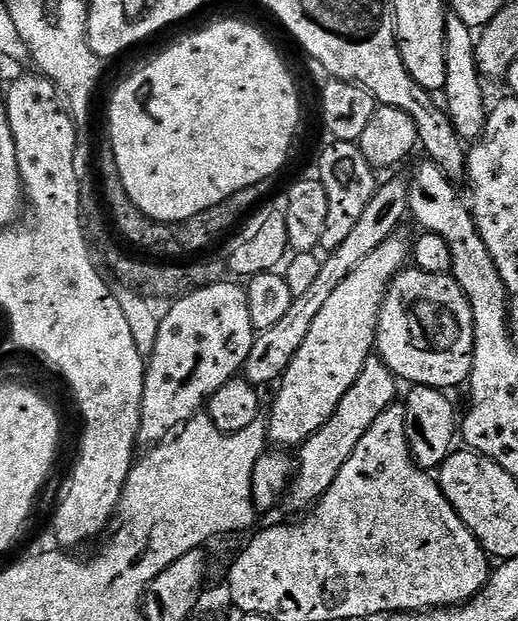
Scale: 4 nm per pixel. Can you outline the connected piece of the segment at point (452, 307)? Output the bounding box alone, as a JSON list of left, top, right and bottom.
[376,267,474,391]

